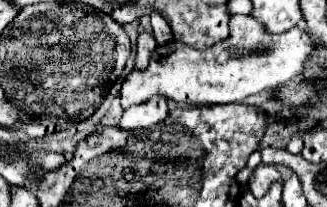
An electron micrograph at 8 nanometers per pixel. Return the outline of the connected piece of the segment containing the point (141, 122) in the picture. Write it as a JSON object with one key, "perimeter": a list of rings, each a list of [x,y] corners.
{"perimeter":[[[154,96],[146,104],[132,106],[122,114],[122,120],[118,122],[118,128],[124,130],[136,130],[136,128],[150,128],[158,122],[164,122],[168,116],[168,100],[162,96]]]}

